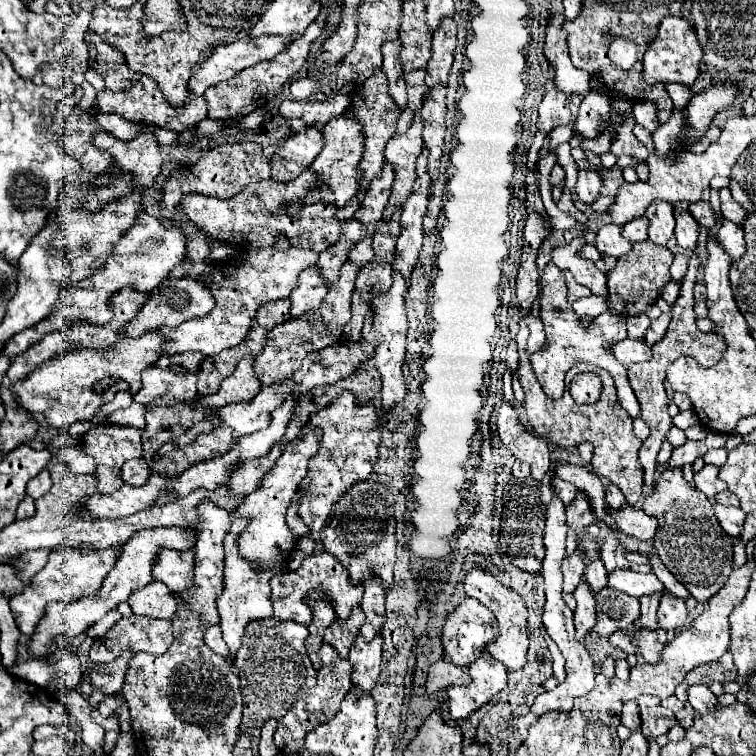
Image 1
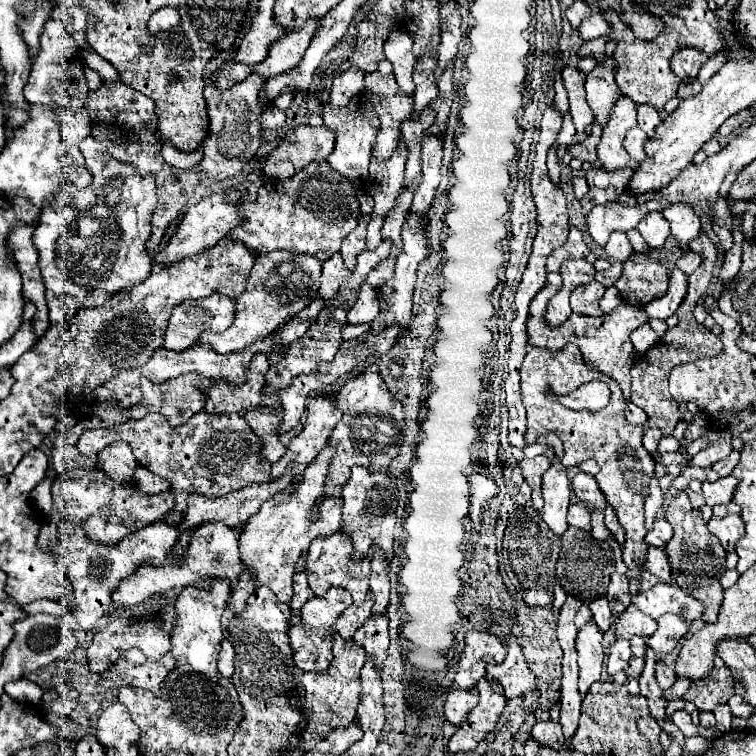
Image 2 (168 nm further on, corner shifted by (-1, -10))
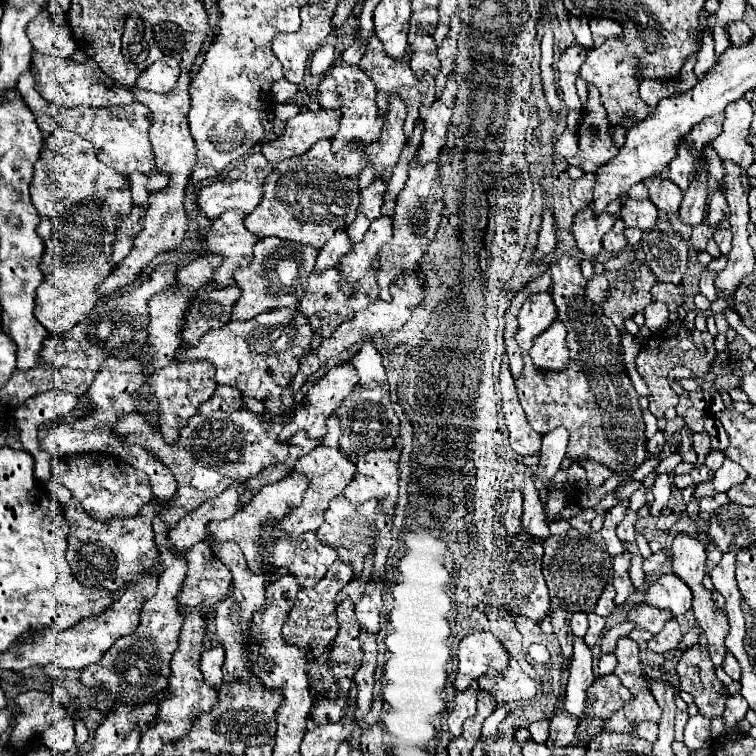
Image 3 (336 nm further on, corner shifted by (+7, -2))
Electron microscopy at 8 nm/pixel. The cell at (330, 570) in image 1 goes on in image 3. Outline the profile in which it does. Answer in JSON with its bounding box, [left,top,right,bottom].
[315,496,377,574]

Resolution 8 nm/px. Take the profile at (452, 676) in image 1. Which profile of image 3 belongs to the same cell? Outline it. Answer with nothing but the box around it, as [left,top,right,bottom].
[447,686,477,736]

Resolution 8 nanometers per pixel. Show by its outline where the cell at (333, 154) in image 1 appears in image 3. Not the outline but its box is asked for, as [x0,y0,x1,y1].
[317,60,383,152]

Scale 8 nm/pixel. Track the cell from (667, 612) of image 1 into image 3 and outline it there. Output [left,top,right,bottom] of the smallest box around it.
[647,618,681,652]

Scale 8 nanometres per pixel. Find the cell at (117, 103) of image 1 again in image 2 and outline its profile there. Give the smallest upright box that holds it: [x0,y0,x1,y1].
[85,80,161,138]

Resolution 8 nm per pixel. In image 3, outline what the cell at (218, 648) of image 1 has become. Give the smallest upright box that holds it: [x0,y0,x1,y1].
[201,646,225,686]

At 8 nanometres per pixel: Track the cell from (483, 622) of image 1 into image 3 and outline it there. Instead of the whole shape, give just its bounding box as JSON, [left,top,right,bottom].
[455,632,507,690]

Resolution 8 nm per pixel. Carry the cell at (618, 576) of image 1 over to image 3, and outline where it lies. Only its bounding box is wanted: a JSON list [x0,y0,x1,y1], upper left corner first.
[643,574,693,616]

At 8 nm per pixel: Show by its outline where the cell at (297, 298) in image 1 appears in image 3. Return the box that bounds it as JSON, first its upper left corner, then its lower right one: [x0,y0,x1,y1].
[315,232,351,272]

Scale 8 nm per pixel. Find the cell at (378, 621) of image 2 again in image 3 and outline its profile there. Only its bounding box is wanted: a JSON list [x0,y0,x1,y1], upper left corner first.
[355,580,381,634]

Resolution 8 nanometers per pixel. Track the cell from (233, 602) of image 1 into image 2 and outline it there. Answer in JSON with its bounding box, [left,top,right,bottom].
[229,444,341,616]

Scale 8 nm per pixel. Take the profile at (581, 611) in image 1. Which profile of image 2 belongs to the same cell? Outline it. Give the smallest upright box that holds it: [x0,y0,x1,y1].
[577,622,603,698]

